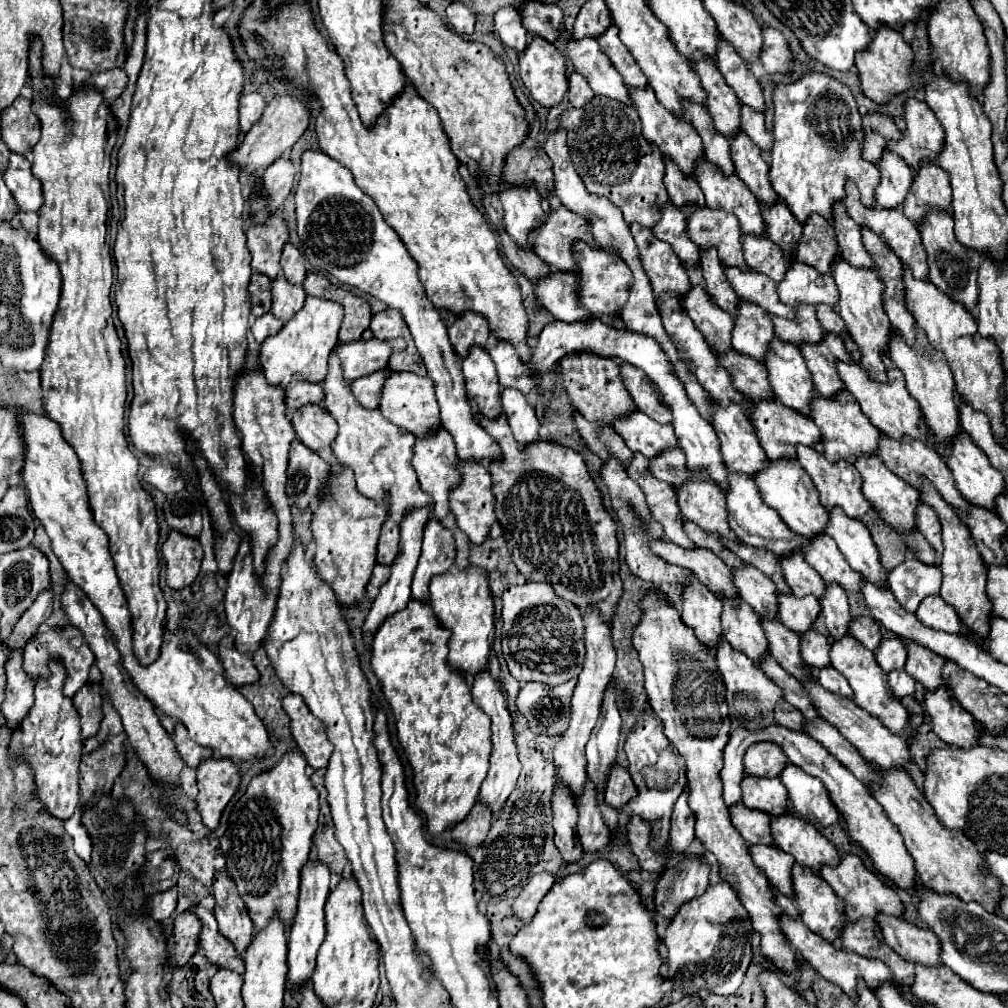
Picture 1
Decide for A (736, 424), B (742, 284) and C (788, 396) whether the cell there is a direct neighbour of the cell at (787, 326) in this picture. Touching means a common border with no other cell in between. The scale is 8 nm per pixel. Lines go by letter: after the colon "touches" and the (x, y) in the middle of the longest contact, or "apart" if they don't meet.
A: apart
B: touches (786, 317)
C: touches (785, 341)

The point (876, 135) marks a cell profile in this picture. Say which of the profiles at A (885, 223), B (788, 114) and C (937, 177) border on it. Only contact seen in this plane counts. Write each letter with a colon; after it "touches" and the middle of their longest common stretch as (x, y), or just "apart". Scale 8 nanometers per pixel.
A: apart
B: touches (862, 142)
C: apart

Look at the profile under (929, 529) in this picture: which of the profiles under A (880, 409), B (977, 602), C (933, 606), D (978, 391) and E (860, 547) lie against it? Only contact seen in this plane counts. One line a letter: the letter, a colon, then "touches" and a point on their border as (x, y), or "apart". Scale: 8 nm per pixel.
A: apart
B: touches (940, 526)
C: apart
D: apart
E: apart

